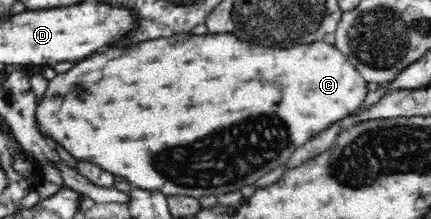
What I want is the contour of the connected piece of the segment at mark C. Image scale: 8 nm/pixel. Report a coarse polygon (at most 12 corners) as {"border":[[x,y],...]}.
{"border":[[333,44],[105,49],[43,137],[135,188],[254,184],[356,114]]}

